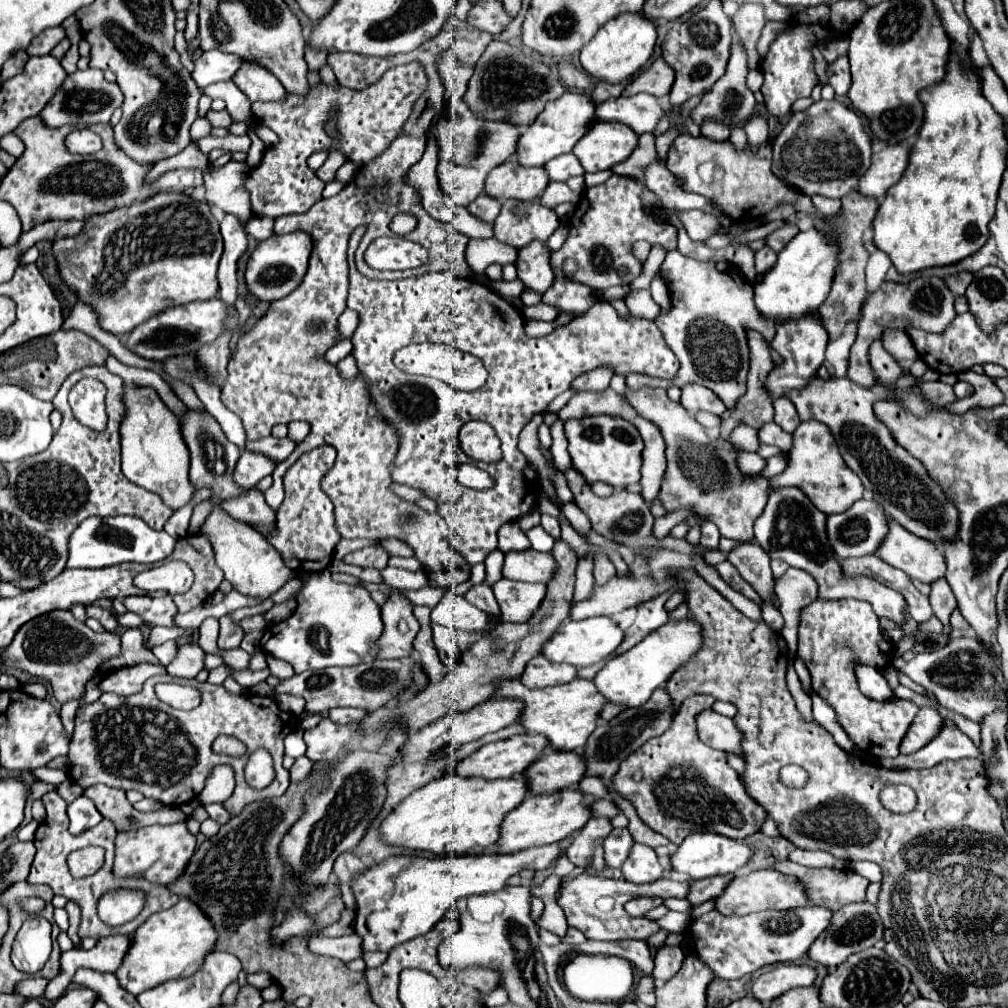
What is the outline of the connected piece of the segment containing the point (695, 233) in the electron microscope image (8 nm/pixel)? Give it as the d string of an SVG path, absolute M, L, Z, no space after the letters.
M683 210L683 212L677 212L677 216L679 216L681 224L685 226L689 238L695 242L707 240L709 236L715 234L717 228L721 228L719 220L715 216L705 214L701 210Z

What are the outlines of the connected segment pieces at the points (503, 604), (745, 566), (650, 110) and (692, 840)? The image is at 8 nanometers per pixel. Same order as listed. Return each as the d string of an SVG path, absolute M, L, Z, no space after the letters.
M499 580L493 586L495 598L501 608L501 622L527 622L539 608L545 596L545 584Z
M739 544L729 554L727 560L739 570L743 580L747 580L759 596L773 606L775 594L773 594L773 574L769 566L769 556L759 548L759 544Z
M635 94L635 96L619 96L609 98L599 104L597 120L617 120L631 126L637 134L653 132L657 122L665 116L659 98L651 94Z
M715 832L691 834L683 840L679 850L671 856L671 866L677 872L689 874L693 880L709 878L709 876L725 876L743 868L753 858L753 850L743 840L731 840L727 836L719 836Z

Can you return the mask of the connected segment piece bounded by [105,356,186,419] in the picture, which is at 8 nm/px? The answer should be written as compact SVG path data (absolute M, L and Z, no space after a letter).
M109 356L109 360L105 360L105 366L109 368L111 374L119 374L125 384L151 386L179 419L183 417L183 412L186 410L185 405L176 397L170 386L157 373L135 366L125 366L115 356Z

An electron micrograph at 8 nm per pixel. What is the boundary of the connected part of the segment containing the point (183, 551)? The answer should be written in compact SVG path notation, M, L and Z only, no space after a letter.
M191 534L185 538L179 538L175 544L175 552L160 562L146 565L147 569L160 566L162 563L171 560L185 560L191 570L195 572L195 584L189 592L175 596L175 606L179 612L189 612L197 606L201 606L221 584L223 572L215 564L215 554L211 548L211 542L207 540L207 534Z

